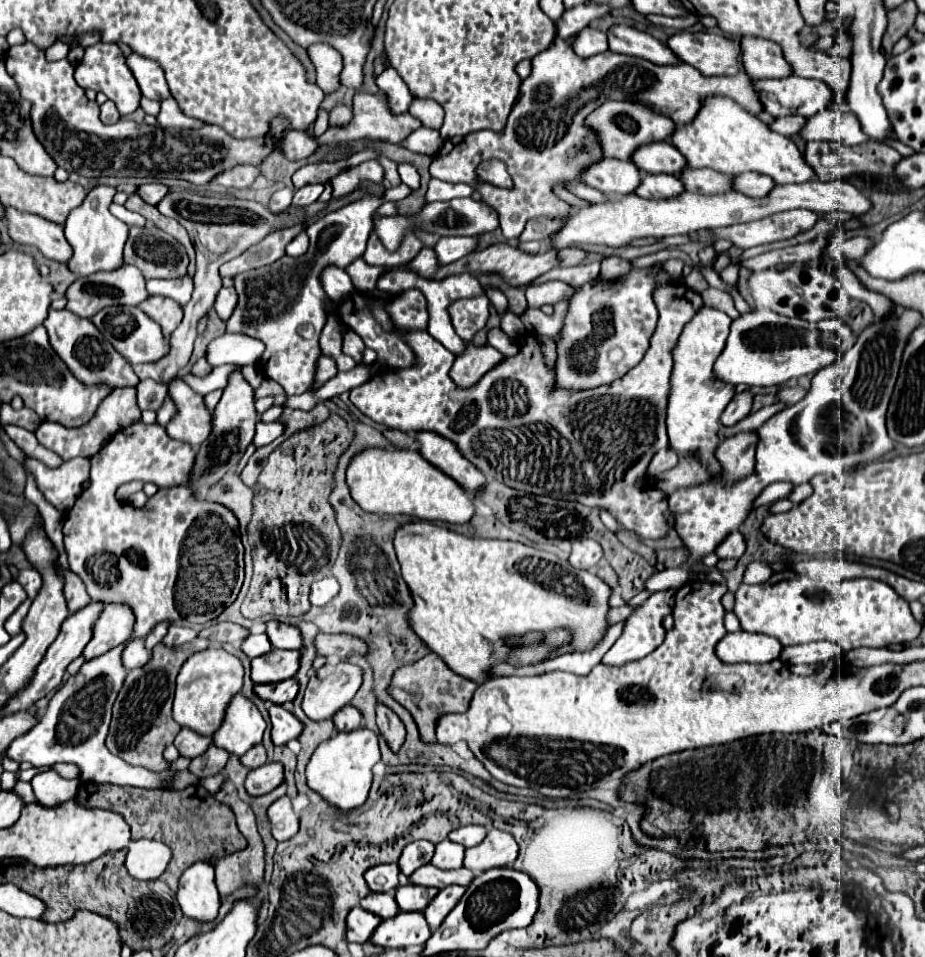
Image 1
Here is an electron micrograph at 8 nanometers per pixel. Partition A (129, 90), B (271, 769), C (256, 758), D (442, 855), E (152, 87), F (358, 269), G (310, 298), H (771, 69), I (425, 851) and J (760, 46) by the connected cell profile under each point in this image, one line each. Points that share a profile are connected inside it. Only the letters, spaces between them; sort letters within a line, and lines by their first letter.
A
B
C
D
E
F
G
H J
I

